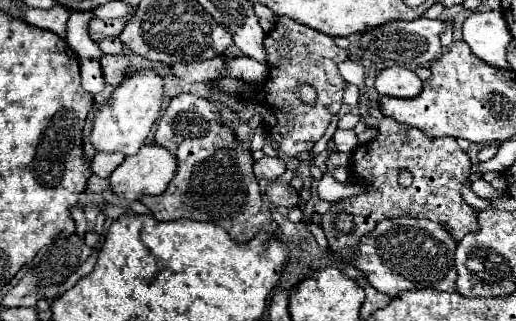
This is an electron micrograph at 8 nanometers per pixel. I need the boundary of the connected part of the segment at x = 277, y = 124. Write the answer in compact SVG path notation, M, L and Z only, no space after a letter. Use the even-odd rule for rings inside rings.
M279 16L273 24L273 30L265 36L263 44L267 52L267 66L269 74L263 84L257 86L253 92L245 92L249 86L243 84L239 78L223 76L213 80L219 92L229 94L237 100L239 108L235 110L243 122L249 122L253 116L261 116L263 124L269 130L269 138L277 144L279 152L287 156L297 156L313 148L313 144L325 134L329 122L343 106L343 90L347 82L337 70L337 64L351 56L349 50L339 48L331 36L325 36L297 20L287 16ZM309 84L317 90L315 104L307 104L301 100L297 86Z

